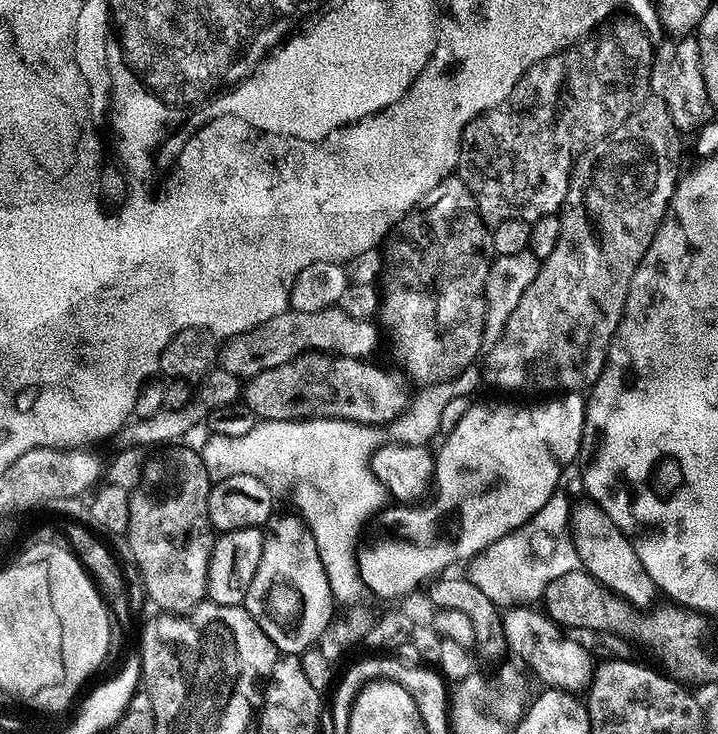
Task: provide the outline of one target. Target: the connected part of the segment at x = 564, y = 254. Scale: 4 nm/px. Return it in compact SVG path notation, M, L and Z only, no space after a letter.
M649 98L632 111L626 122L577 156L564 206L559 213L558 246L550 258L542 261L534 282L526 294L522 294L522 302L518 302L518 310L510 314L504 335L487 349L488 365L482 368L487 383L489 380L504 392L563 394L583 393L600 381L612 339L624 313L630 282L664 223L682 175L680 140L682 134L674 126L670 110L666 110L662 101Z

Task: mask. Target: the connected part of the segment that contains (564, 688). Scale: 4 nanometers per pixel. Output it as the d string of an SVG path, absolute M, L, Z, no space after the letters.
M512 606L506 612L506 630L512 637L521 636L520 644L533 666L540 671L540 680L548 688L559 688L562 692L580 694L592 683L594 659L576 640L564 640L565 633L547 615L528 616L528 608Z

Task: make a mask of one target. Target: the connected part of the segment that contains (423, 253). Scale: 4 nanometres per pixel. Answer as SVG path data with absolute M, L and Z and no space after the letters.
M459 175L447 176L401 220L395 221L387 244L388 250L383 253L382 299L378 320L388 327L393 342L397 344L396 356L404 367L403 375L421 380L424 386L459 376L462 369L477 363L476 355L480 347L482 352L486 344L484 319L488 307L484 287L494 259L492 234L474 202L474 194L470 194Z

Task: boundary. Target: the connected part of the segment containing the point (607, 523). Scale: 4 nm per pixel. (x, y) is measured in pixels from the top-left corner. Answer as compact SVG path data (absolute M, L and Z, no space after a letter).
M584 498L572 505L572 541L580 559L580 568L589 572L599 584L605 584L633 609L648 610L657 603L658 589L650 574L646 574L632 540L625 532L618 530L610 514L606 514L599 504L593 504L591 499Z

